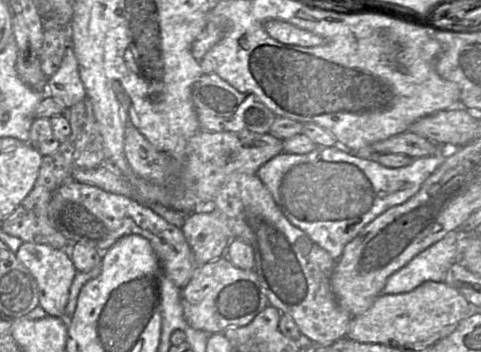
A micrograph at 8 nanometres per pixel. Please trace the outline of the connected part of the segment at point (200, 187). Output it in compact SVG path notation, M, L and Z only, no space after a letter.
M129 124L125 129L124 152L134 173L142 178L131 177L130 184L144 199L191 214L211 206L223 183L231 174L256 174L262 165L283 152L283 140L270 134L249 131L211 132L202 129L188 141L183 159L176 160L169 154L156 150L134 125Z

